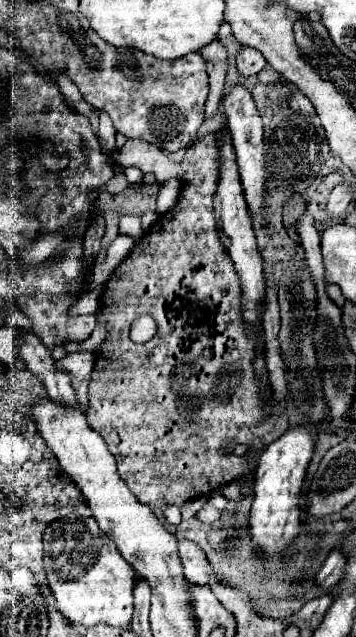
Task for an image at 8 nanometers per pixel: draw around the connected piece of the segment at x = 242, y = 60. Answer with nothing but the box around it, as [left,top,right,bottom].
[237,45,265,77]

